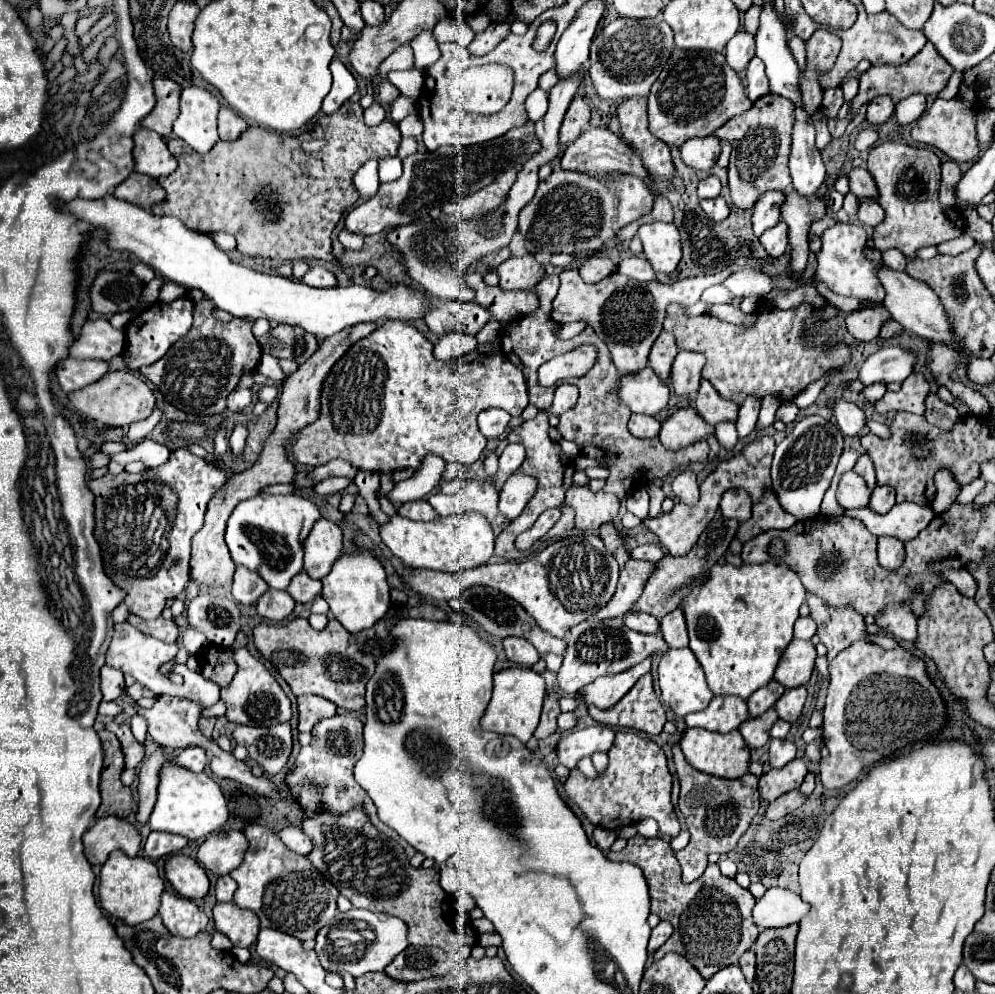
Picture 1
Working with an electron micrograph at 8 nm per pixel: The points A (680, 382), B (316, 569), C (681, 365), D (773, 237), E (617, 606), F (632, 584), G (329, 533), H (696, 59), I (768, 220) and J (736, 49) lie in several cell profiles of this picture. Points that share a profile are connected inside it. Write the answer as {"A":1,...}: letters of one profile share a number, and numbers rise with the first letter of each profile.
{"A":1,"B":2,"C":1,"D":3,"E":4,"F":4,"G":2,"H":5,"I":6,"J":7}

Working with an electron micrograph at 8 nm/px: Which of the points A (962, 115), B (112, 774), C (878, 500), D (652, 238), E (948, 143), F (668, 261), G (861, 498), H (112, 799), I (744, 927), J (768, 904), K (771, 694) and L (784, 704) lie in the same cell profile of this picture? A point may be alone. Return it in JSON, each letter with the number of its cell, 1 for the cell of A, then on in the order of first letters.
{"A":1,"B":2,"C":3,"D":4,"E":1,"F":4,"G":5,"H":2,"I":6,"J":7,"K":8,"L":9}

